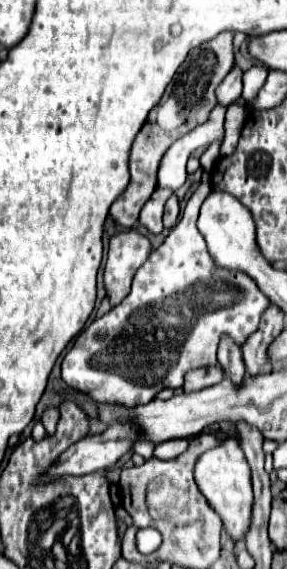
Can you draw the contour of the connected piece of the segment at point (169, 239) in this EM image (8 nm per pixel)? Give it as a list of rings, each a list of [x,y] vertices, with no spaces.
[[[204,174],[198,188],[186,202],[180,222],[170,230],[162,246],[154,250],[144,266],[140,266],[140,270],[136,272],[130,294],[120,304],[112,306],[110,312],[106,312],[102,318],[84,328],[74,340],[62,362],[62,380],[68,386],[90,394],[96,402],[104,404],[118,404],[124,408],[148,404],[162,388],[182,388],[184,374],[188,370],[216,364],[216,350],[222,334],[230,334],[236,344],[242,346],[248,338],[248,332],[256,330],[256,324],[260,322],[260,316],[270,300],[256,288],[256,282],[250,276],[216,268],[216,264],[212,264],[212,258],[208,256],[204,238],[196,228],[198,210],[210,192],[212,184],[210,178]]]

